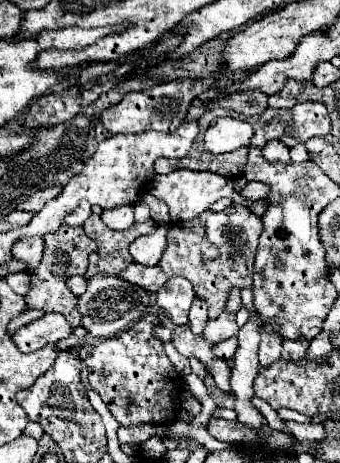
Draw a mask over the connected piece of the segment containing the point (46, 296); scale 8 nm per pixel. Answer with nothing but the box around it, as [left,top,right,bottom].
[24,225,98,327]

